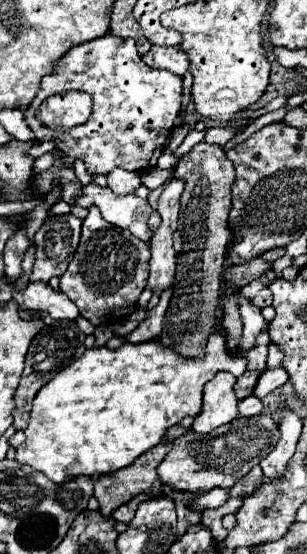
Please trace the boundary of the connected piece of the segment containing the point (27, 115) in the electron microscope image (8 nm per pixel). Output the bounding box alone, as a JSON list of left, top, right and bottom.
[24,33,182,177]

